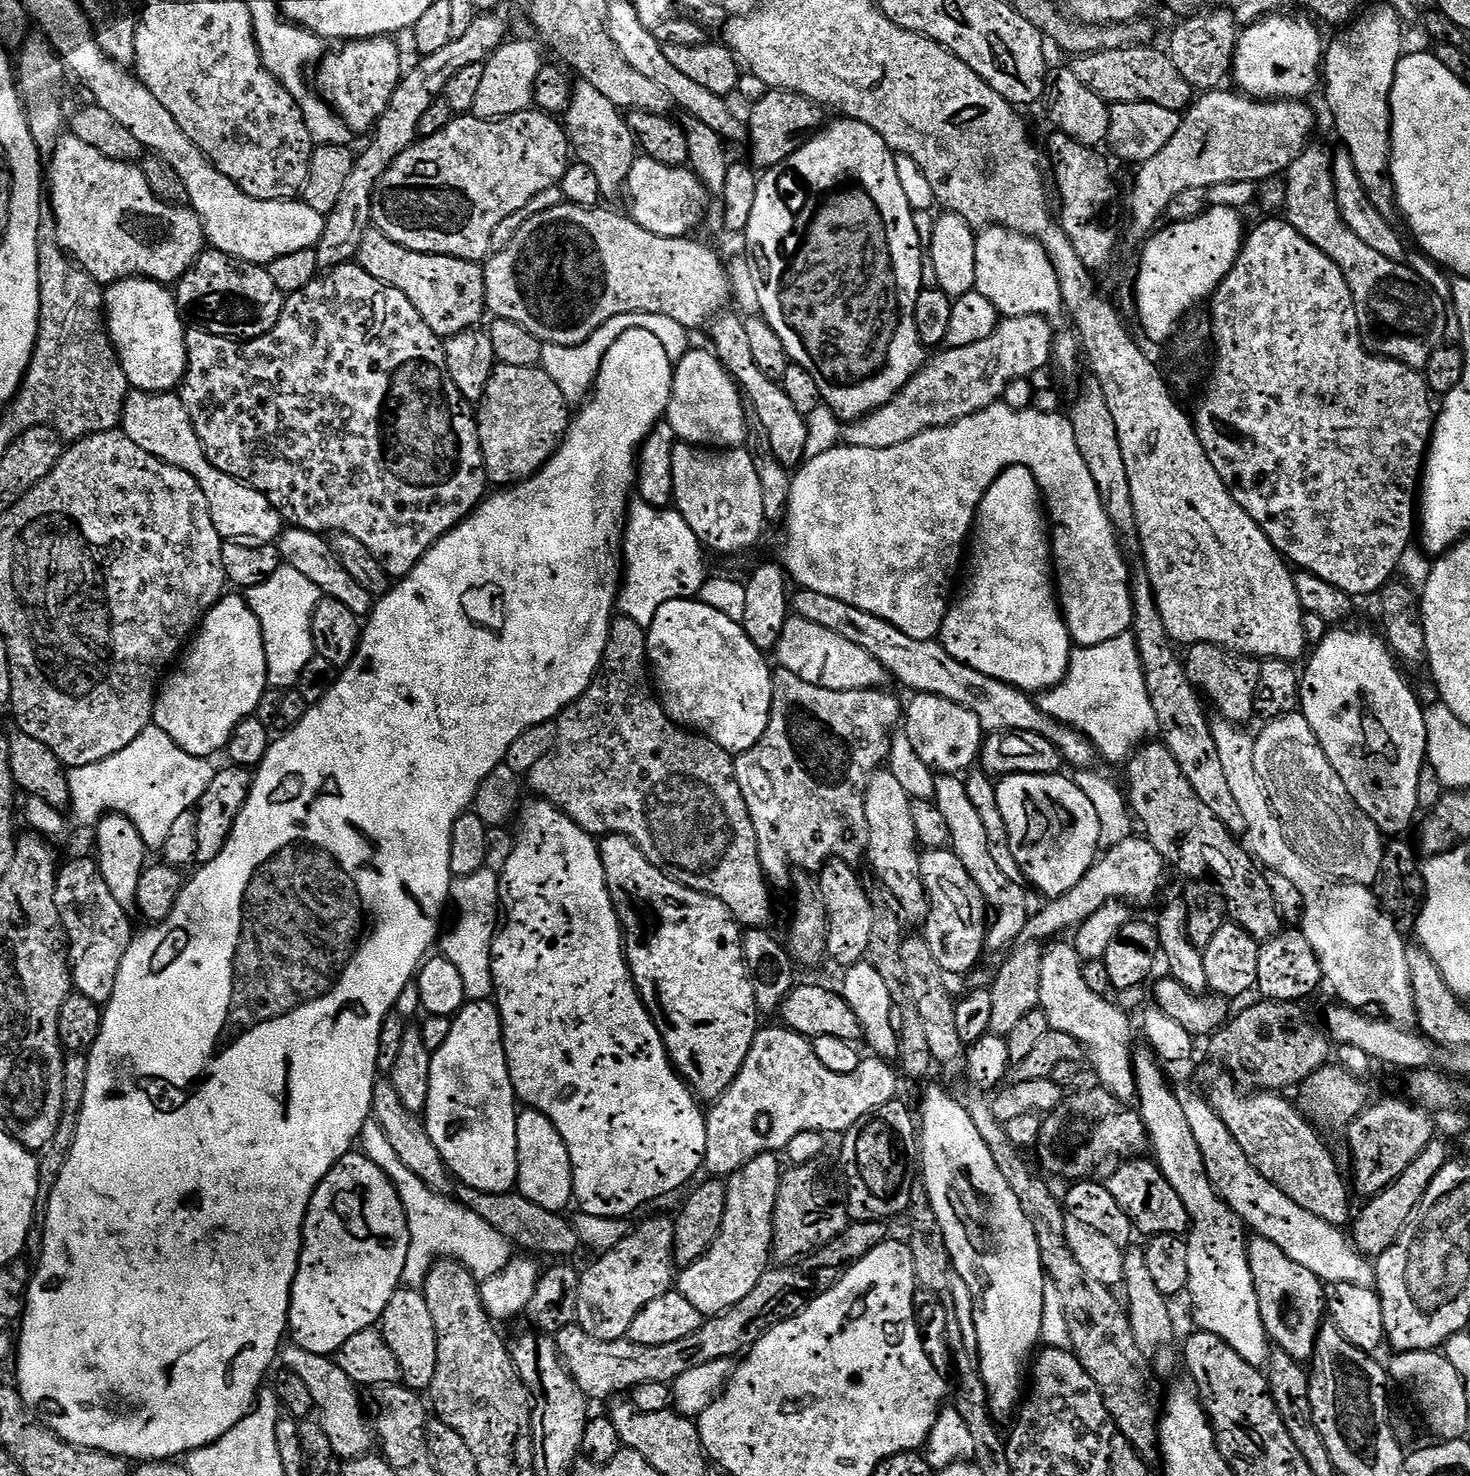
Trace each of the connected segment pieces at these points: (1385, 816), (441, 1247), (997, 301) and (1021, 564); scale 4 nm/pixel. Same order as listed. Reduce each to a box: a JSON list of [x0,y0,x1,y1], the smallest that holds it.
[[1299,626,1428,833],[358,1118,514,1290],[975,228,1064,318],[938,468,1074,694]]

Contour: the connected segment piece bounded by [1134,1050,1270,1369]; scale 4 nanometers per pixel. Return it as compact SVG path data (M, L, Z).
M1137 1051L1134 1056L1134 1071L1136 1074L1136 1100L1138 1101L1138 1111L1142 1121L1143 1131L1146 1133L1146 1140L1152 1143L1151 1155L1154 1163L1160 1168L1170 1186L1182 1200L1182 1205L1188 1211L1188 1223L1190 1227L1186 1233L1188 1241L1188 1286L1187 1295L1192 1295L1192 1304L1196 1309L1192 1316L1196 1319L1195 1327L1201 1332L1209 1332L1222 1342L1227 1344L1245 1360L1251 1368L1263 1369L1268 1362L1270 1351L1270 1341L1268 1332L1264 1329L1264 1324L1260 1321L1260 1311L1258 1310L1258 1294L1254 1290L1254 1278L1250 1274L1250 1262L1248 1261L1248 1240L1246 1225L1230 1205L1220 1197L1216 1187L1210 1182L1208 1171L1202 1158L1202 1150L1198 1150L1198 1142L1186 1122L1186 1114L1180 1105L1179 1095L1168 1085L1168 1080L1164 1077L1165 1069L1161 1061L1157 1059L1151 1051Z

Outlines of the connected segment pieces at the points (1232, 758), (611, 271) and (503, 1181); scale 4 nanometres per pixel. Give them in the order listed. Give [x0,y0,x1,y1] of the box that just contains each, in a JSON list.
[[1211,718,1416,1029],[483,203,728,347],[426,999,518,1192]]

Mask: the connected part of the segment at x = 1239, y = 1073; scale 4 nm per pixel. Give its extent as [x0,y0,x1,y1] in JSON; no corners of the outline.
[1211,998,1334,1093]

